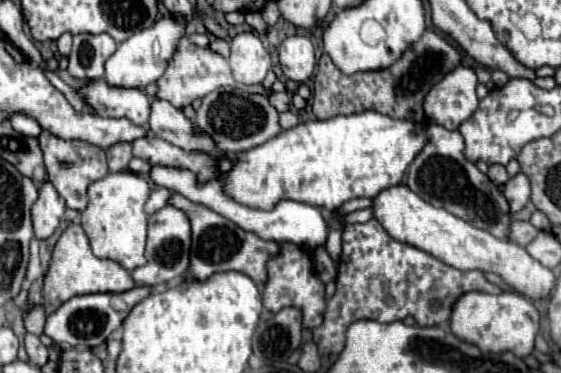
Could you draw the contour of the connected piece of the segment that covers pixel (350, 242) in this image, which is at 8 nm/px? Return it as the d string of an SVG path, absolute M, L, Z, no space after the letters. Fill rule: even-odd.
M374 218L364 224L350 224L342 232L342 258L338 266L336 292L328 300L322 326L312 332L314 342L320 354L340 354L346 342L346 328L358 320L394 322L404 320L406 316L414 316L420 326L446 324L450 320L454 298L460 294L460 286L462 292L502 292L502 288L490 284L480 270L460 272L418 248L396 242Z

